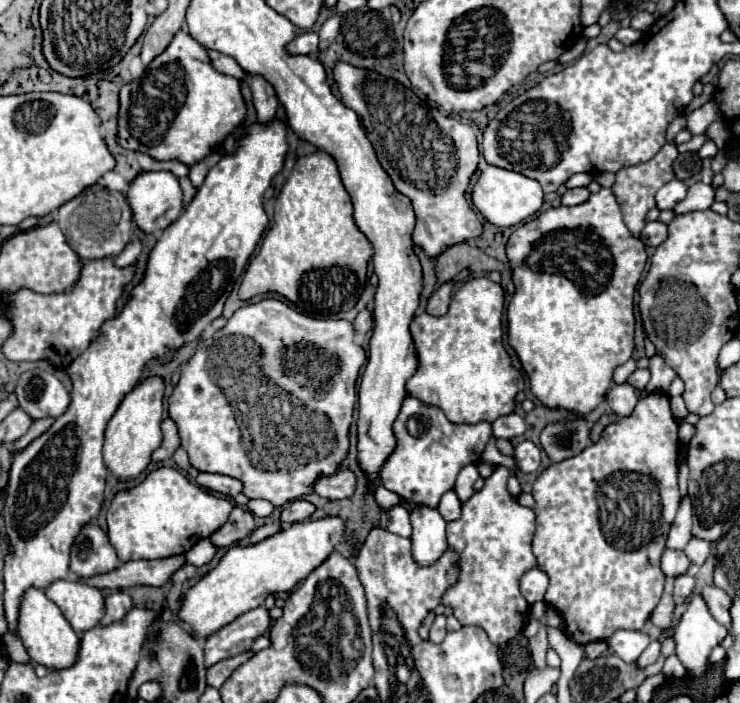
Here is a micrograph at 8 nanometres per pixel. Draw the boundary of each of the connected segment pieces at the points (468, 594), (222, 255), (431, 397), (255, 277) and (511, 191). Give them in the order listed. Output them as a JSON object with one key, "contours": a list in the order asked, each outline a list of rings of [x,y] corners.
{"contours":[[[[493,465],[493,473],[485,479],[485,487],[481,491],[475,491],[475,495],[463,505],[463,513],[457,521],[447,523],[449,547],[453,547],[461,557],[461,575],[457,585],[453,585],[443,595],[443,605],[453,607],[453,615],[461,625],[483,627],[493,645],[505,645],[523,629],[529,615],[529,603],[519,593],[519,581],[529,569],[537,567],[535,555],[531,553],[535,513],[533,509],[523,507],[517,503],[517,499],[513,499],[513,495],[507,491],[507,479],[509,469],[503,465]]],[[[273,121],[271,125],[249,125],[245,137],[235,145],[235,155],[223,155],[221,161],[209,169],[203,185],[197,189],[193,201],[185,207],[181,217],[171,223],[157,243],[153,245],[145,277],[137,283],[129,295],[129,301],[123,305],[121,313],[113,319],[107,319],[99,335],[89,343],[85,353],[81,353],[65,371],[73,381],[71,405],[65,415],[57,417],[55,423],[39,439],[35,439],[25,451],[13,457],[9,483],[5,491],[5,533],[9,537],[9,549],[5,555],[3,581],[5,581],[5,619],[9,631],[17,635],[17,619],[23,595],[27,589],[45,589],[57,579],[71,579],[69,571],[69,553],[79,531],[91,523],[103,503],[107,467],[101,457],[103,431],[119,407],[121,399],[139,383],[145,367],[153,361],[159,361],[169,351],[181,349],[187,343],[201,337],[207,325],[221,317],[223,303],[227,301],[235,281],[243,273],[249,257],[253,255],[265,227],[269,225],[267,213],[263,209],[263,193],[271,185],[271,179],[281,171],[283,159],[287,153],[285,125]]],[[[487,277],[469,279],[451,299],[449,311],[443,317],[419,315],[411,323],[411,335],[415,341],[415,351],[419,359],[419,367],[413,377],[407,379],[407,393],[421,399],[427,405],[435,405],[443,409],[451,423],[479,423],[479,421],[495,421],[501,415],[513,411],[513,397],[519,387],[523,387],[521,373],[511,365],[511,357],[501,341],[501,317],[503,317],[503,301],[505,291],[499,283],[493,283]]],[[[317,151],[307,157],[299,157],[289,179],[285,181],[281,193],[275,199],[275,219],[269,231],[265,233],[259,253],[249,261],[239,297],[249,301],[255,295],[277,293],[291,301],[301,313],[323,319],[343,311],[351,311],[359,301],[365,281],[367,281],[367,263],[373,255],[369,239],[357,229],[353,221],[351,197],[345,191],[337,165],[333,157],[325,151]]],[[[487,165],[487,169],[479,175],[473,187],[473,203],[489,223],[497,227],[511,227],[511,225],[523,223],[525,219],[533,217],[541,209],[543,191],[535,179],[529,179],[515,171],[505,171],[505,169]]]]}

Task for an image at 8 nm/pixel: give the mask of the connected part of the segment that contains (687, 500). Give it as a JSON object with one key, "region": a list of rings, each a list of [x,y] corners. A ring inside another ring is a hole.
{"region":[[[685,495],[681,499],[677,517],[671,525],[671,531],[667,537],[667,547],[683,549],[687,545],[687,541],[691,539],[691,523],[693,523],[693,505],[691,505],[691,497]]]}

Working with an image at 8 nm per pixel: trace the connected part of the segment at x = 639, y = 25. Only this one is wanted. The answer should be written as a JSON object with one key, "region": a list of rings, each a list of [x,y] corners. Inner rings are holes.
{"region":[[[641,11],[641,13],[637,13],[637,15],[631,19],[631,27],[637,29],[637,31],[649,31],[651,25],[653,25],[653,21],[655,21],[655,17],[653,17],[651,13]]]}

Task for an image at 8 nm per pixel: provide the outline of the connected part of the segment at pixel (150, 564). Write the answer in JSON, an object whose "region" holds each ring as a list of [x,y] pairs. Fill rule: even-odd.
{"region":[[[171,555],[163,559],[137,559],[127,561],[111,573],[93,577],[87,583],[97,589],[125,589],[133,585],[161,587],[171,581],[173,573],[185,565],[185,555]]]}

